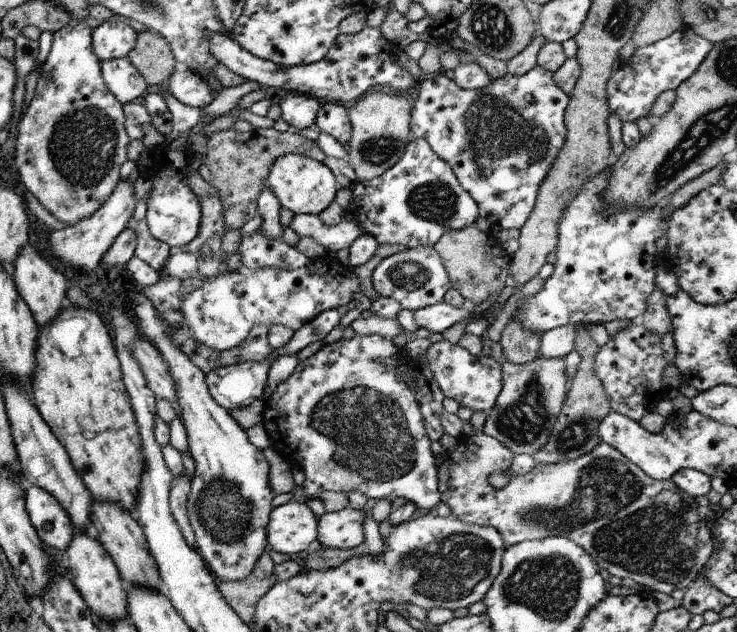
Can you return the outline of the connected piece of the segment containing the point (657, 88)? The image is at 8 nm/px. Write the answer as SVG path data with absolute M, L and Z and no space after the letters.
M682 26L679 30L655 44L637 48L628 60L621 61L619 70L616 70L608 80L607 98L610 111L614 112L622 123L636 123L636 120L648 117L650 109L658 96L666 90L675 90L682 82L685 82L699 68L712 48L714 48L712 42L701 38L692 28L686 26Z

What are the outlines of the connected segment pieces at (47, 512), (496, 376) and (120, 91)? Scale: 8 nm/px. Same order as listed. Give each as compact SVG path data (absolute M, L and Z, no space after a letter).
M27 485L25 506L41 543L65 552L74 537L73 521L62 504L44 488Z
M447 340L432 344L424 358L444 397L456 400L460 407L470 408L472 414L488 413L494 408L502 391L502 366L499 362L484 355L472 356L464 348L451 344Z
M127 57L106 60L101 72L106 87L121 104L142 99L146 95L148 82Z

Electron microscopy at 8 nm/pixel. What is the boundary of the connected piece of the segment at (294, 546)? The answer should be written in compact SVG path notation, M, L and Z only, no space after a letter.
M292 500L273 509L267 527L269 549L288 555L310 551L318 539L318 522L306 502Z

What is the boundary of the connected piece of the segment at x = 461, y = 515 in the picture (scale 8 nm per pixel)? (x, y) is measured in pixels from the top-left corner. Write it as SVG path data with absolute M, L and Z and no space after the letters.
M483 432L476 433L460 439L458 448L454 452L447 454L446 457L440 459L436 468L438 470L438 488L440 495L446 505L448 505L453 516L461 522L475 523L479 526L492 526L498 530L500 538L504 542L504 548L507 549L511 545L534 539L544 539L548 536L562 536L572 540L577 546L580 546L594 561L598 564L599 569L604 569L612 576L620 579L629 578L634 582L641 584L651 593L654 591L670 595L674 590L686 590L698 577L698 572L702 570L702 566L706 564L706 560L710 558L710 554L714 552L714 543L711 531L708 529L708 518L704 516L703 510L699 508L694 497L689 496L686 492L682 492L680 488L672 480L653 480L650 479L636 464L630 463L621 453L618 453L612 446L601 443L596 446L592 452L588 452L575 460L569 462L560 462L559 464L535 465L528 474L524 476L512 476L510 482L504 488L495 489L488 482L490 474L495 472L504 472L510 470L512 453L508 448L498 443L498 440L487 436Z

